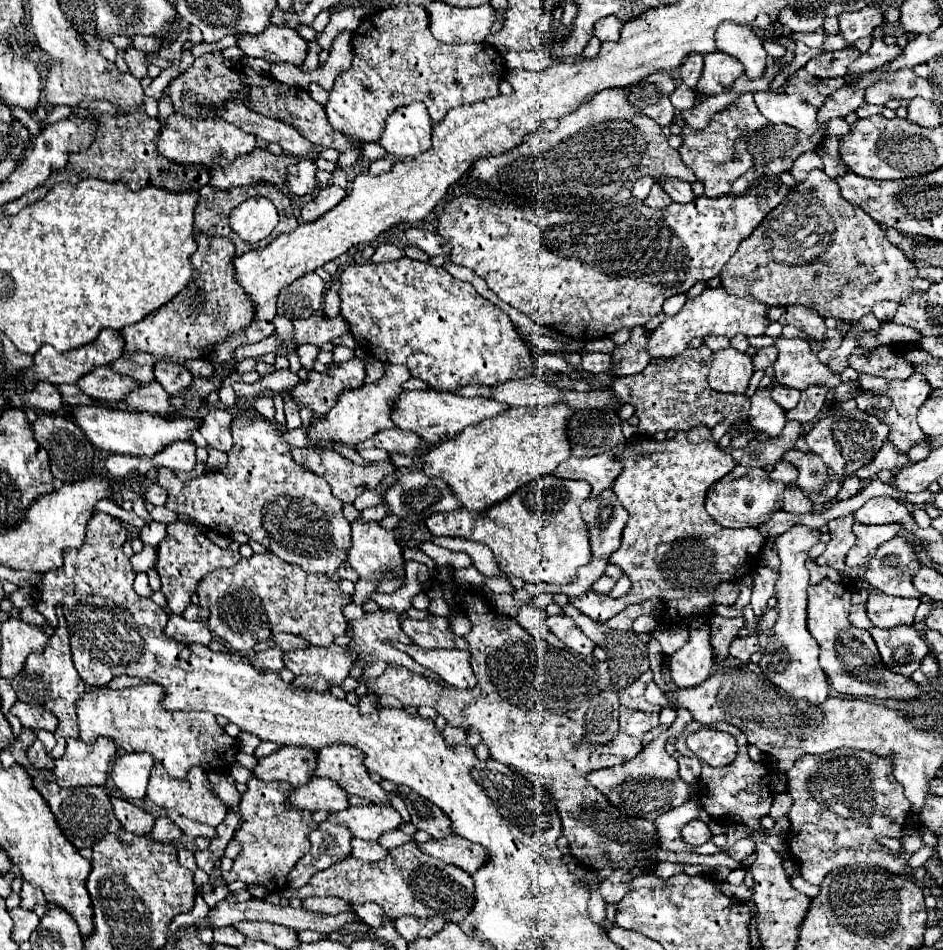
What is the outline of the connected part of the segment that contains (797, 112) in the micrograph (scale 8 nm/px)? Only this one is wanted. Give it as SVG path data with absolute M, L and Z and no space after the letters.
M754 91L754 101L770 123L786 123L802 133L814 133L820 127L816 121L816 109L806 103L802 95Z

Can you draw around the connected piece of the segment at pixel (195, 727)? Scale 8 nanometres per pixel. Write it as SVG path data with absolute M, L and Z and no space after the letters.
M146 683L146 685L126 687L126 689L106 689L106 687L100 687L94 691L88 689L84 697L78 699L78 705L76 705L78 723L80 723L80 739L84 743L94 743L100 735L104 735L114 739L114 743L122 747L124 751L146 751L154 757L156 763L164 765L166 771L178 779L184 779L194 765L200 765L204 771L210 771L210 769L226 769L232 763L236 763L236 753L238 753L236 739L224 733L224 729L216 723L214 715L166 711L160 705L162 697L164 697L164 691L156 683Z

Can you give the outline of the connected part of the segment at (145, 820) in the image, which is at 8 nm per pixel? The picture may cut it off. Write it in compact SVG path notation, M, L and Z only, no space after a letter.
M112 799L114 805L114 815L120 821L124 831L136 833L136 835L148 835L154 827L154 817L136 805L124 801L124 799Z

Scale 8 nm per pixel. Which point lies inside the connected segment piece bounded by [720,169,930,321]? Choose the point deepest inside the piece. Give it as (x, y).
(815, 249)

